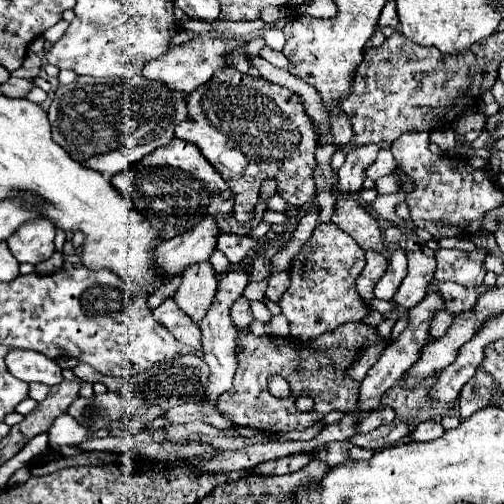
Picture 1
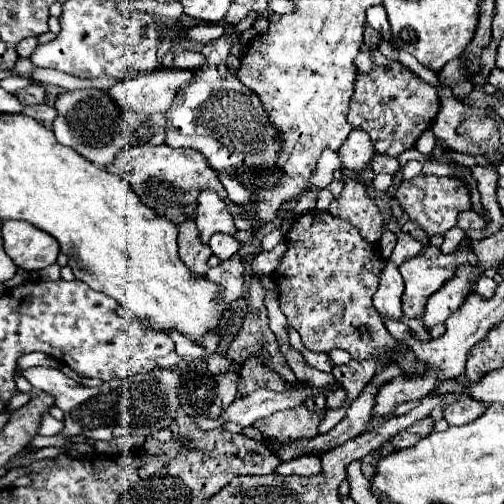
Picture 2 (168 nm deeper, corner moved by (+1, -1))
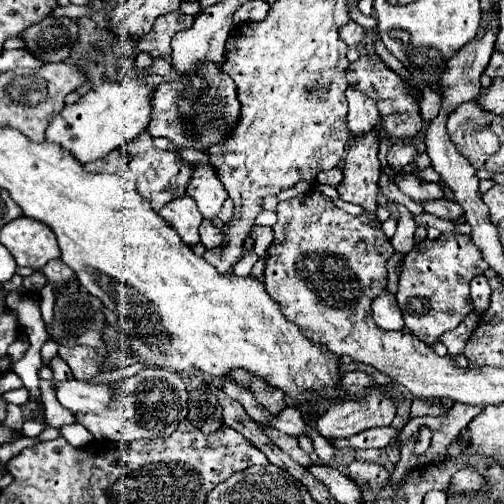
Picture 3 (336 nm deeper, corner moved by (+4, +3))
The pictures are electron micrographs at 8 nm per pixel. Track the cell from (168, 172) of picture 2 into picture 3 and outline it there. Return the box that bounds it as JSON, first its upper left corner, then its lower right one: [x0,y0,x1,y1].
[83,132,193,212]

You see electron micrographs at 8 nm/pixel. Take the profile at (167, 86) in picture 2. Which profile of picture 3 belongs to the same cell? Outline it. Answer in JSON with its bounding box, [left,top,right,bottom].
[45,80,151,164]

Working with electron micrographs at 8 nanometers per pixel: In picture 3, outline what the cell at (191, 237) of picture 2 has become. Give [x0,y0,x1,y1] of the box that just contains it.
[159,196,203,244]

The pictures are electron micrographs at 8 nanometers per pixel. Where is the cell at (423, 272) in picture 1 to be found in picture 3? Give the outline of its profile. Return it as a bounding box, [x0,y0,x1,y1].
[397,232,489,346]

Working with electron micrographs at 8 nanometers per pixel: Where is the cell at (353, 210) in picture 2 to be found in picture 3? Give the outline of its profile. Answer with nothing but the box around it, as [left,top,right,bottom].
[337,132,381,212]

